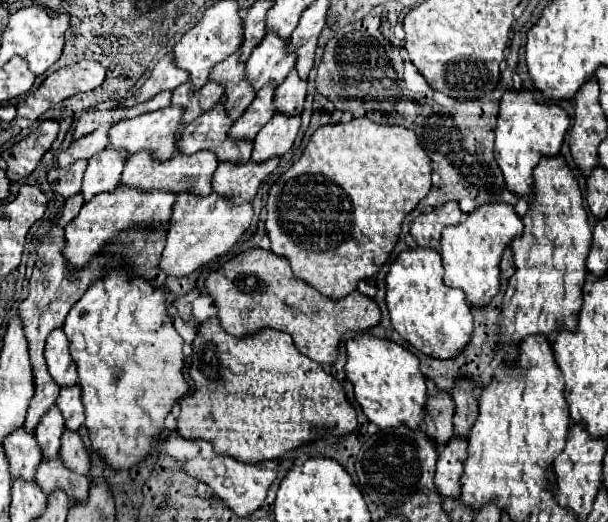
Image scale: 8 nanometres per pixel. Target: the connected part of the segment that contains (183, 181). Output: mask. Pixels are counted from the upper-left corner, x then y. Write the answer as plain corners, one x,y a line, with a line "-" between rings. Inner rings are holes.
211,150
195,152
191,156
175,154
167,162
159,162
155,156
151,156
151,152
135,152
135,156
131,156
125,164
121,184
141,188
141,190
151,190
151,188
173,190
177,194
183,190
191,190
201,196
207,196
211,192
211,176
217,166
219,166
219,160
215,160
215,154

